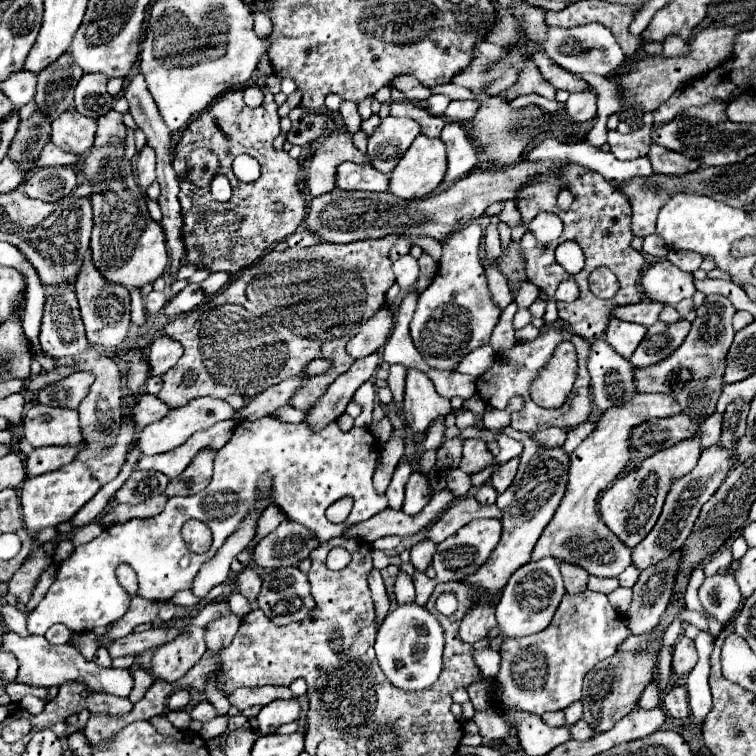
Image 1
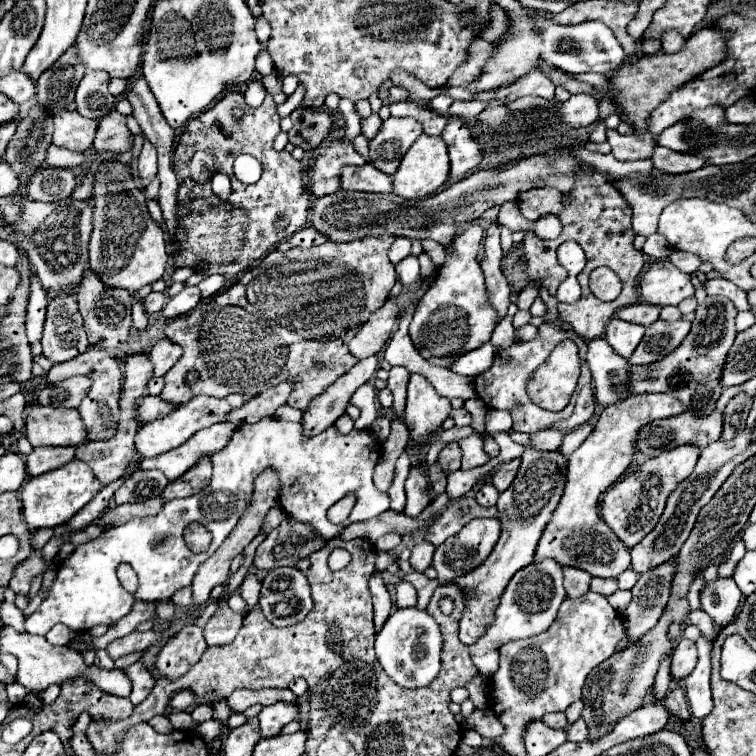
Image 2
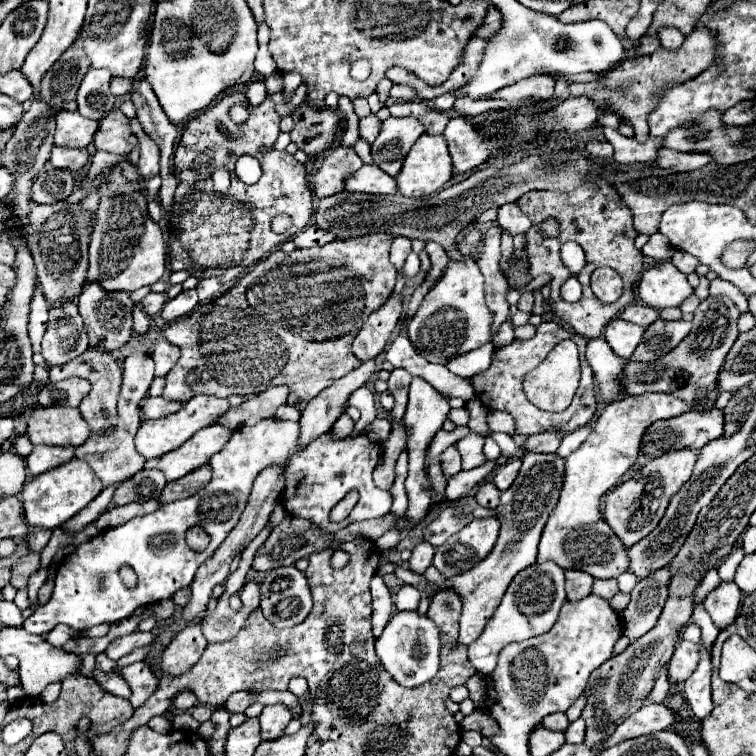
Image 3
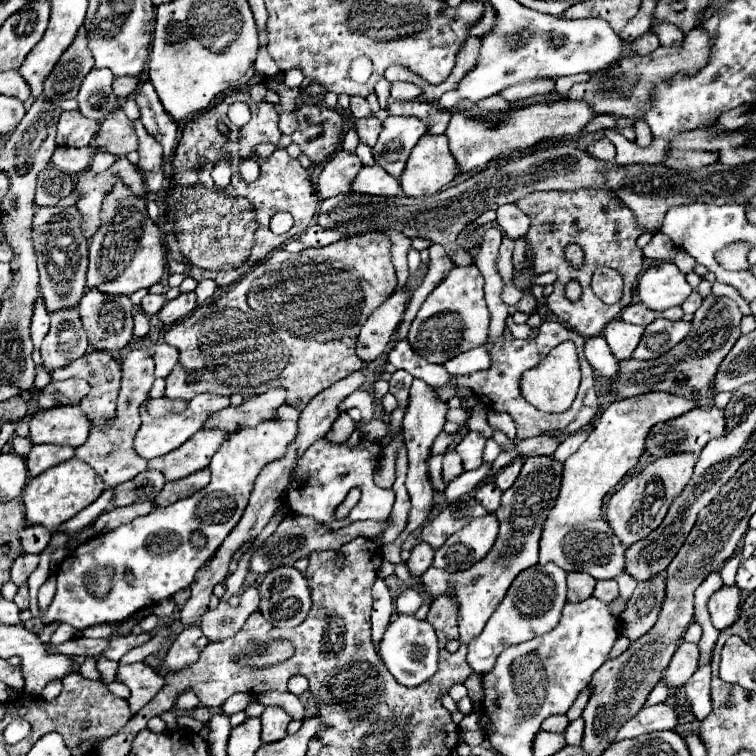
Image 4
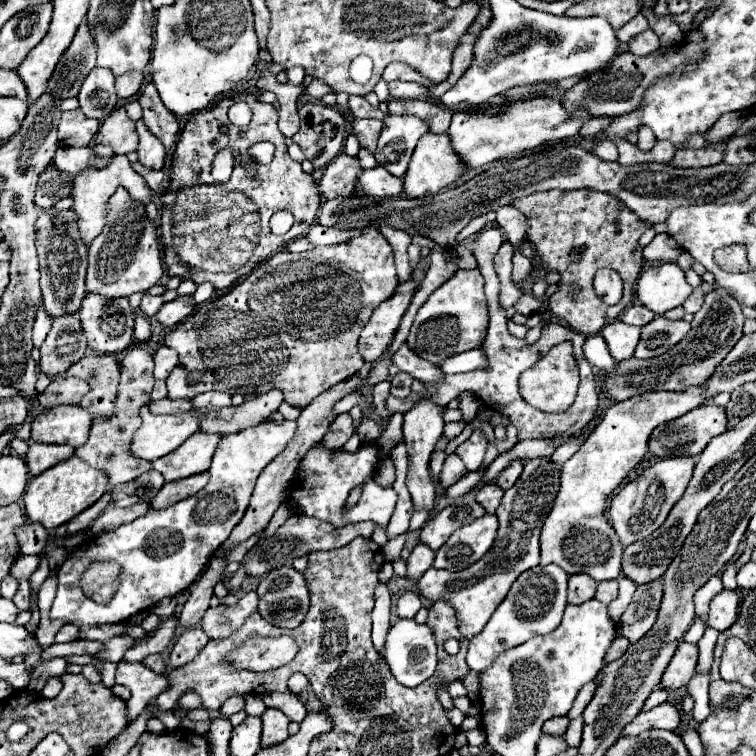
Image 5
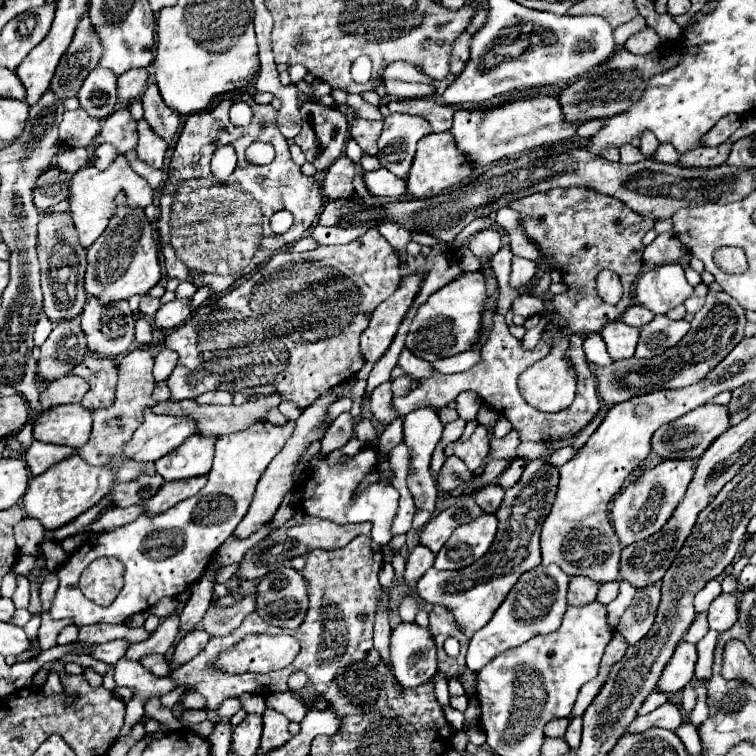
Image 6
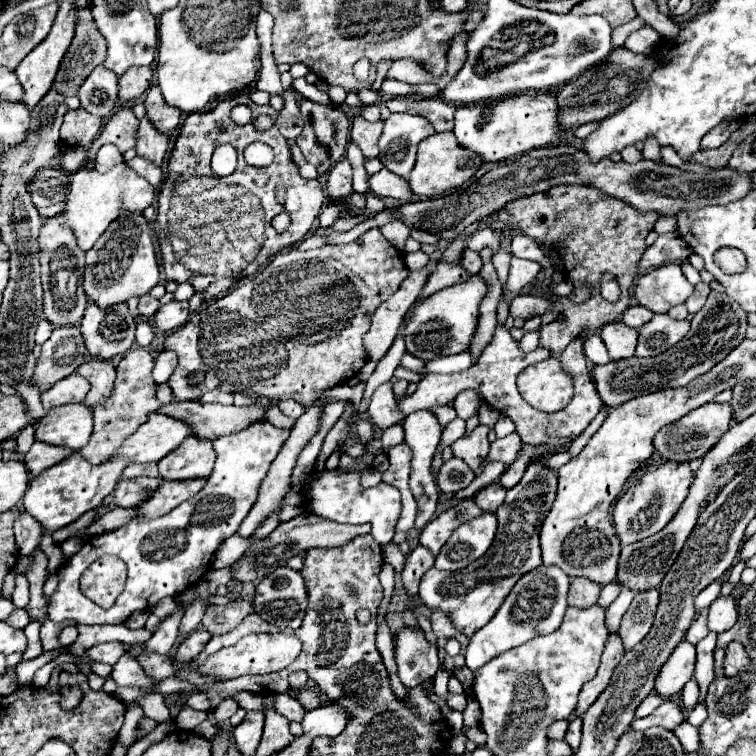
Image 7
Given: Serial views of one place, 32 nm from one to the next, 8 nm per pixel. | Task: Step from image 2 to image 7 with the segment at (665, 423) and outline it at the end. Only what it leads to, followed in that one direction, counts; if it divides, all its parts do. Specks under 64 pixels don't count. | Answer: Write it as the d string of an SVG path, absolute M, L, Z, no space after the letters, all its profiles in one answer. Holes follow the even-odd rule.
M716 402L704 404L704 406L688 412L680 420L664 426L654 436L654 450L664 460L688 462L688 460L694 460L694 458L702 458L704 452L708 452L718 442L718 438L730 428L730 420L732 420L732 408L730 408L730 404L716 404Z

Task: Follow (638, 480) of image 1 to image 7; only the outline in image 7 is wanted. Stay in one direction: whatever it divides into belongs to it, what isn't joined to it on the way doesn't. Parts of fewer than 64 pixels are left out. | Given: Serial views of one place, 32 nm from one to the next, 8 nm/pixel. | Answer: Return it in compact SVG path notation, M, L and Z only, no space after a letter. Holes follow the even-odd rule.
M664 462L656 470L646 472L638 482L630 484L628 490L622 496L618 496L614 504L614 528L620 542L624 546L634 544L660 532L684 502L692 478L694 476L688 462Z

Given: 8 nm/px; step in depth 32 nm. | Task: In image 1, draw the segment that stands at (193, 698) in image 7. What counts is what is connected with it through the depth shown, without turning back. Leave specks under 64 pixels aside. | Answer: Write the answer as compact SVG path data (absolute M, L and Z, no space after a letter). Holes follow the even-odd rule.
M176 690L176 692L172 692L172 696L168 696L166 708L168 710L182 710L188 702L190 702L188 690Z

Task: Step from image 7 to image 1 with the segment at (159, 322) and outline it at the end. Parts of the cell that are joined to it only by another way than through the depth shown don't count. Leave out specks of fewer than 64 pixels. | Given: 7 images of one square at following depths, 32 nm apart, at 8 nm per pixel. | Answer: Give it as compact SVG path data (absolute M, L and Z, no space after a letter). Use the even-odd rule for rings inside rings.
M188 284L182 292L178 292L164 308L166 316L178 316L184 312L190 312L192 308L196 308L202 300L206 298L206 292L202 288L194 290L194 284Z

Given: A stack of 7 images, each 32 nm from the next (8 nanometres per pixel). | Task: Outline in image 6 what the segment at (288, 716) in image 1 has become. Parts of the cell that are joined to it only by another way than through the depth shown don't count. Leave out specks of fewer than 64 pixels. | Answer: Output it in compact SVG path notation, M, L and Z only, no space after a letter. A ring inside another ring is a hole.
M268 708L262 714L262 720L264 720L264 732L262 732L262 742L260 742L260 752L274 750L290 738L290 732L288 732L290 720L284 714Z

